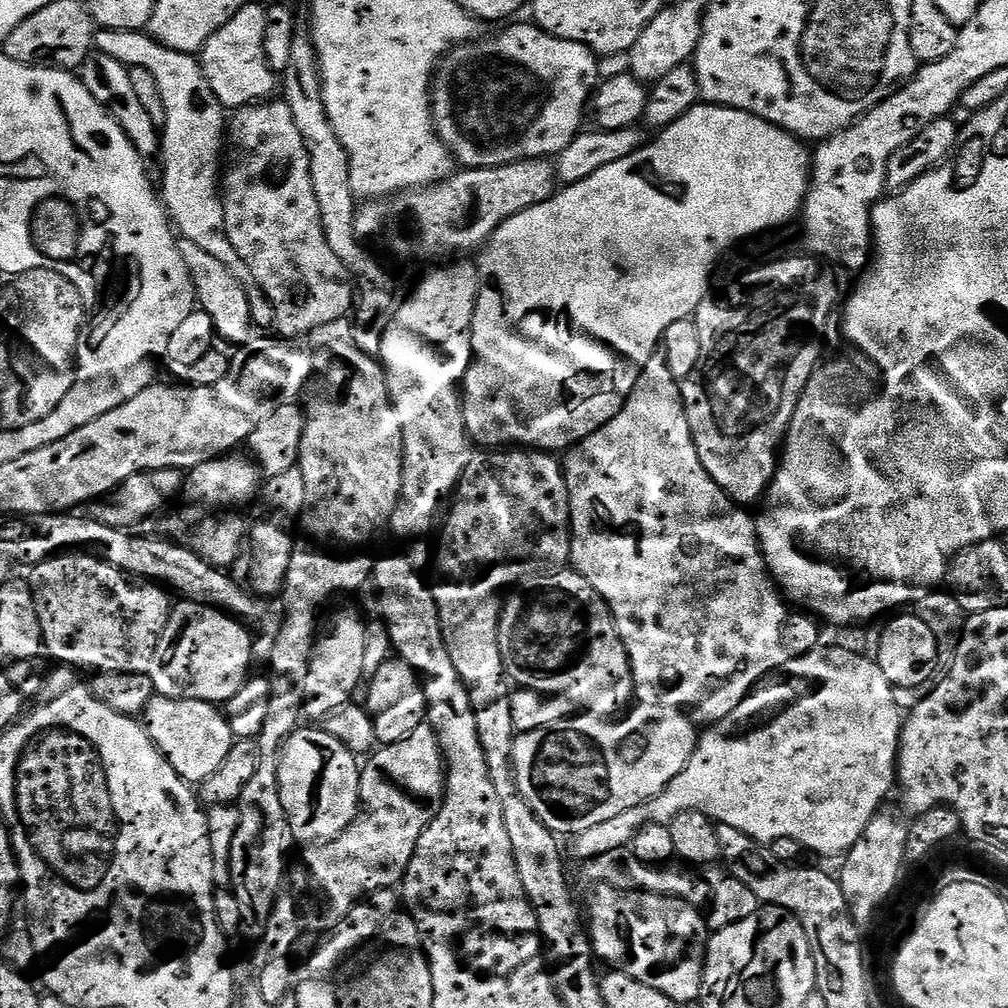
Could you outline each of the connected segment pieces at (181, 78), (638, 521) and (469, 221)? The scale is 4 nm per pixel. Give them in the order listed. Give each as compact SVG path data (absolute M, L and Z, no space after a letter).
M101 28L95 33L94 48L110 54L118 62L132 68L145 68L154 74L162 102L166 106L166 122L162 129L164 141L164 178L162 199L179 235L206 250L222 262L247 289L252 305L252 322L257 329L271 329L276 322L276 311L264 291L257 286L250 266L238 258L226 234L224 201L222 199L222 153L226 148L226 110L218 102L210 82L206 82L200 61L195 55L170 50L162 46L147 31L110 30Z
M656 351L650 358L650 362L646 362L642 374L638 374L638 382L634 382L634 390L626 398L622 410L618 410L618 414L614 414L614 418L610 418L610 422L606 422L601 428L594 430L594 434L590 434L585 440L579 440L577 444L573 444L571 448L567 449L562 463L568 482L568 489L571 492L572 559L570 564L575 571L585 576L590 582L590 586L594 586L594 590L598 590L598 594L607 602L608 608L612 612L620 640L624 643L624 649L628 651L628 661L632 667L632 687L634 689L635 699L639 701L639 703L649 704L650 706L666 706L667 708L691 710L701 721L704 719L708 720L704 722L715 722L726 718L726 714L730 714L730 710L734 710L734 706L741 704L741 702L748 697L748 693L751 692L761 680L771 676L772 673L777 672L782 666L786 666L786 662L794 662L794 658L802 658L808 652L813 652L821 643L819 628L821 625L817 623L807 611L792 610L796 612L788 612L788 608L790 609L789 601L786 599L784 593L780 591L776 581L773 580L772 574L768 570L768 564L765 562L764 555L760 549L760 539L756 536L755 519L753 519L751 515L748 517L747 514L744 513L747 511L745 511L741 505L737 504L735 500L731 500L730 497L720 489L718 482L714 482L714 478L710 478L710 474L706 474L706 466L702 466L702 458L698 458L698 450L694 446L694 438L690 434L690 422L686 422L686 410L684 409L684 399L680 393L680 385L681 381L676 380L674 374L670 374L670 366L666 366L666 354L664 351Z
M530 158L493 168L464 168L453 171L447 180L426 188L405 188L390 196L368 198L356 210L356 234L361 238L381 236L384 244L400 260L436 260L455 252L472 252L488 243L502 222L514 218L522 210L546 202L558 191L556 165L548 158Z

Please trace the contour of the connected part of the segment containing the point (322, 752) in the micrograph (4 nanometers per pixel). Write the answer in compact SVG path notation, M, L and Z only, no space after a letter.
M308 727L312 728L297 728L286 742L278 768L278 784L288 819L288 831L293 841L301 840L304 846L325 844L338 838L362 811L361 765L357 757L346 750L338 738L330 738L330 734L319 727Z

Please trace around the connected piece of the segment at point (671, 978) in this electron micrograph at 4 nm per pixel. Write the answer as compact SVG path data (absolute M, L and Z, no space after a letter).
M598 884L591 889L586 908L586 927L592 938L593 953L608 963L609 969L624 972L630 978L666 994L678 1006L695 1005L700 998L704 977L704 954L709 938L706 916L699 907L674 896L659 896L653 892L637 892Z

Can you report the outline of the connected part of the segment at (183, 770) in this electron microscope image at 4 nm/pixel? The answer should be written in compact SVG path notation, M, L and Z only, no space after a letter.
M157 694L142 713L142 723L147 728L148 737L154 742L156 749L166 757L170 766L174 766L174 770L190 786L199 786L206 778L210 778L226 762L226 756L230 754L234 743L227 715L217 705L207 704L201 700L175 700Z

